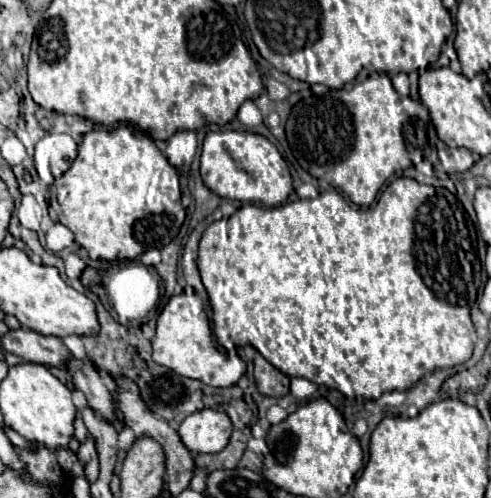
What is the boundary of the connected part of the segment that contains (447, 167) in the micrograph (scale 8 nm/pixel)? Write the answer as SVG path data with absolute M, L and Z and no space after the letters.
M466 148L438 150L438 159L447 174L468 172L474 166L474 156Z

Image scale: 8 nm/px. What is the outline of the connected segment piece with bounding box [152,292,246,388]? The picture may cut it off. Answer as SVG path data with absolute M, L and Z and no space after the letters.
M192 292L172 296L158 316L158 328L152 338L154 362L174 370L180 376L200 380L214 388L234 386L246 372L246 364L238 355L229 356L227 352L220 352L212 344L214 342L212 342L210 322L204 312L200 296Z

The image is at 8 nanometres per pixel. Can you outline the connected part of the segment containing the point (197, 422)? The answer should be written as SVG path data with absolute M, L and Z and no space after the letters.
M206 408L184 418L178 434L188 450L212 454L226 448L232 434L232 422L224 412Z

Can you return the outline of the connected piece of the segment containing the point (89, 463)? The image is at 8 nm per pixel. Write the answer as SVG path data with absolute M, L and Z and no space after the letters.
M88 436L84 442L80 442L78 460L84 464L86 478L88 478L90 482L96 482L100 464L98 464L98 452L96 452L96 444L94 444L94 438L92 438L92 436Z

